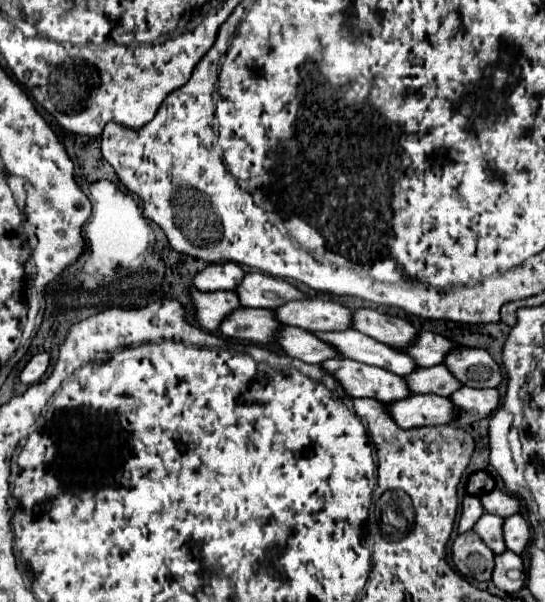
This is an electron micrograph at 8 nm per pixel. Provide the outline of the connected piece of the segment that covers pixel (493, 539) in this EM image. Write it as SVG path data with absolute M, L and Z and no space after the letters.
M483 514L483 516L475 522L475 526L473 526L473 530L479 532L479 538L481 538L495 554L503 554L503 552L507 550L505 544L503 544L503 530L501 530L501 526L503 526L503 518L491 516L491 514Z

